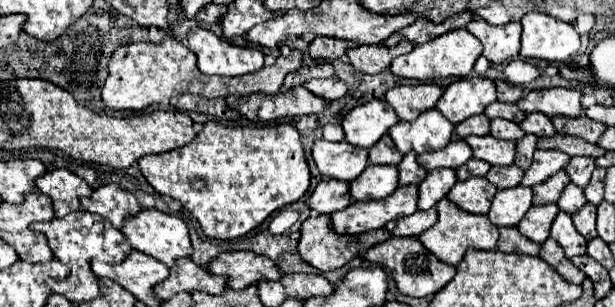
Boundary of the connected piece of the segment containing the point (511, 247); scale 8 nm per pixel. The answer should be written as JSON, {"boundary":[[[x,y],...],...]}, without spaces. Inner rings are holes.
{"boundary":[[[500,228],[500,240],[498,240],[500,252],[522,252],[530,256],[538,256],[540,244],[524,238],[518,228]]]}

